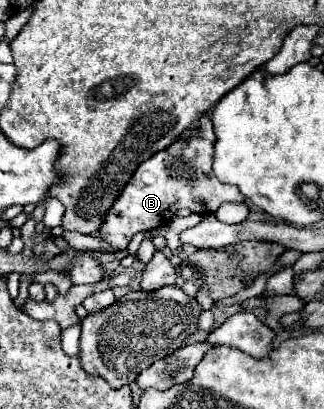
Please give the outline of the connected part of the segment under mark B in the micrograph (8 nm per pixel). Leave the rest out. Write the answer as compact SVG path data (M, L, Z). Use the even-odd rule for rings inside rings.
M205 113L189 139L175 141L171 147L159 151L151 159L143 161L139 169L135 169L133 177L129 179L115 205L103 219L103 227L99 229L101 237L113 249L127 249L131 237L137 231L147 231L165 225L181 207L187 207L199 215L209 215L215 213L223 203L243 203L245 197L235 185L225 185L215 177L211 169L213 147L213 125L209 115Z

